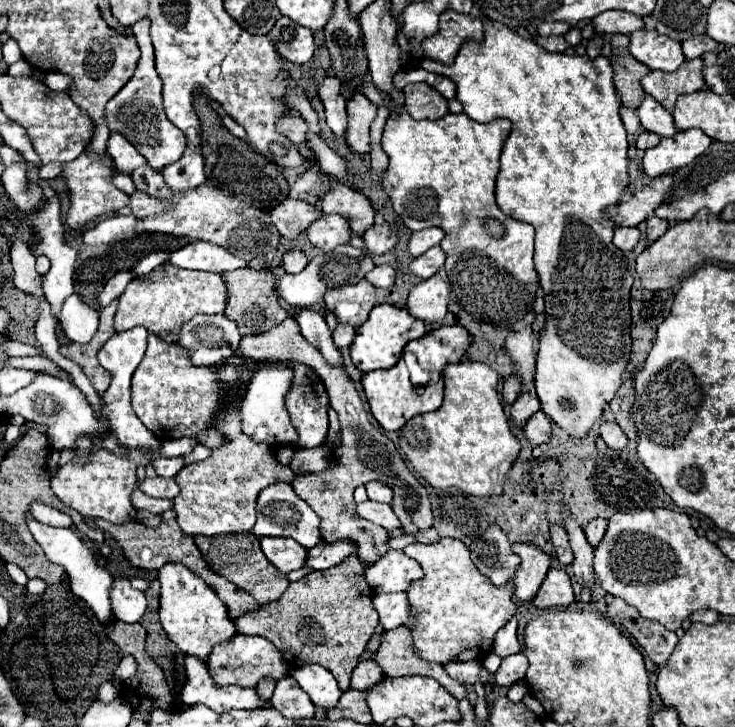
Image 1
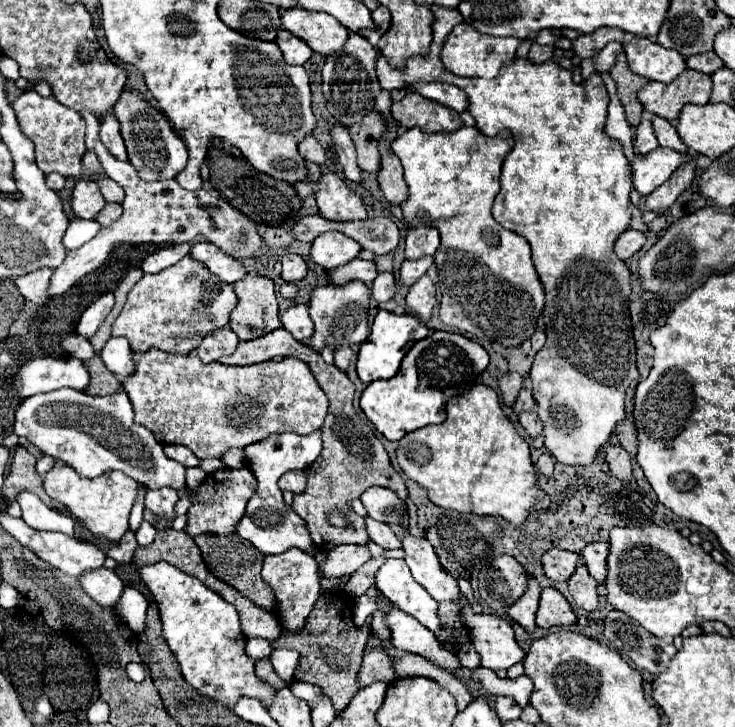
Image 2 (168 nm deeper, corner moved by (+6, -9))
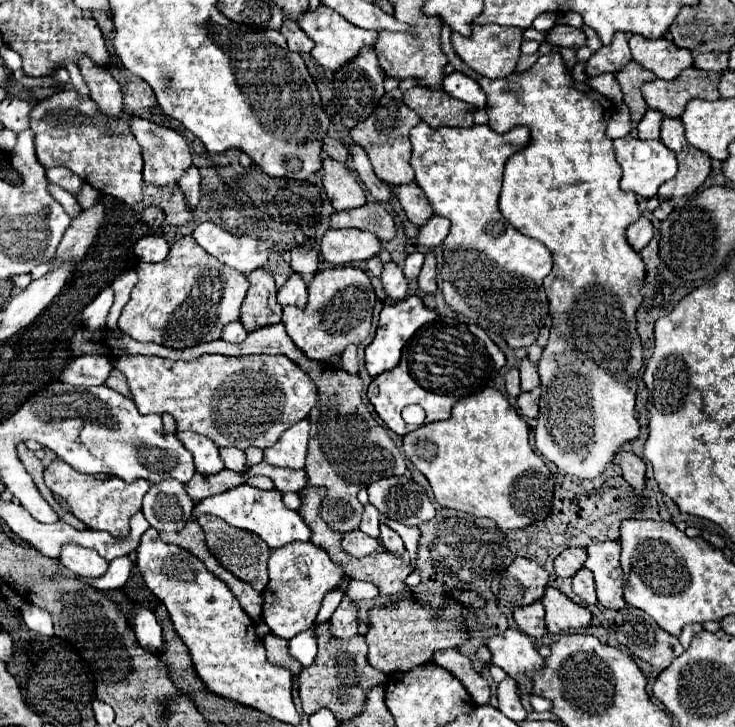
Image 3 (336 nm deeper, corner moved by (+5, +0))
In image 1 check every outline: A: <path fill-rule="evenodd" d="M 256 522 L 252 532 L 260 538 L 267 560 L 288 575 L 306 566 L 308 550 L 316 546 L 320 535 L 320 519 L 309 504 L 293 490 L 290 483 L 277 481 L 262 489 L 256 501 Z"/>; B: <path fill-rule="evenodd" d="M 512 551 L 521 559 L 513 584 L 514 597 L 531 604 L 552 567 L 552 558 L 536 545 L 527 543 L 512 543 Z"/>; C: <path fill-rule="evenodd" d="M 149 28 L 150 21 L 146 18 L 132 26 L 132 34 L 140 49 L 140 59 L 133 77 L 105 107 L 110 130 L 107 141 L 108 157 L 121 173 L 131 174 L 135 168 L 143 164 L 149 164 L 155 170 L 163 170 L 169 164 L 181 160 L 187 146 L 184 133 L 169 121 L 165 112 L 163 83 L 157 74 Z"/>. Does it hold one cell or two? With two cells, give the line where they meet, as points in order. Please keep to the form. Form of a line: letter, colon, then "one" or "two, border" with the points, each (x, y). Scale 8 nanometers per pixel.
A: two, border (260, 538), (262, 536), (289, 537), (308, 549)
B: one
C: two, border (110, 133), (114, 131), (119, 132), (145, 159), (146, 163)

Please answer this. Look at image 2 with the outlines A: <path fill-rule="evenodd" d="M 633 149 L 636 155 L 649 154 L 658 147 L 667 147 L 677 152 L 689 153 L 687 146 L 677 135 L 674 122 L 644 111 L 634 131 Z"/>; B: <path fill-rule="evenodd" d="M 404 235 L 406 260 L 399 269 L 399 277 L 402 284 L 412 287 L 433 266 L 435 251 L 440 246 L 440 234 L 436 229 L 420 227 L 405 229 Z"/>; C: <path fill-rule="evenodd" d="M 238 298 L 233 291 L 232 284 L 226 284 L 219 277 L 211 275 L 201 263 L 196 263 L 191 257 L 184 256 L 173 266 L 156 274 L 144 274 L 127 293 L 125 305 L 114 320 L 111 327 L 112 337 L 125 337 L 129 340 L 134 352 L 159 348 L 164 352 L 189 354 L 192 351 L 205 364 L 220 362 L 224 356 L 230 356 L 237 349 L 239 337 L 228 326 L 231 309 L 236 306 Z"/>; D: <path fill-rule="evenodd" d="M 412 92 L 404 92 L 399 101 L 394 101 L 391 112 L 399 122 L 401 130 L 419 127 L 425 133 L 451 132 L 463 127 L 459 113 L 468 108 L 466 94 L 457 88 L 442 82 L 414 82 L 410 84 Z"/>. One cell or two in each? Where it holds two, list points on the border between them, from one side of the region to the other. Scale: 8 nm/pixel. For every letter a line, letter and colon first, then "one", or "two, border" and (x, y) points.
A: two, border (651, 115), (650, 124), (659, 146)
B: two, border (433, 257), (425, 255), (417, 259), (406, 259)
C: two, border (227, 325), (212, 329), (198, 343), (195, 350)
D: two, border (412, 91), (438, 101), (458, 113)

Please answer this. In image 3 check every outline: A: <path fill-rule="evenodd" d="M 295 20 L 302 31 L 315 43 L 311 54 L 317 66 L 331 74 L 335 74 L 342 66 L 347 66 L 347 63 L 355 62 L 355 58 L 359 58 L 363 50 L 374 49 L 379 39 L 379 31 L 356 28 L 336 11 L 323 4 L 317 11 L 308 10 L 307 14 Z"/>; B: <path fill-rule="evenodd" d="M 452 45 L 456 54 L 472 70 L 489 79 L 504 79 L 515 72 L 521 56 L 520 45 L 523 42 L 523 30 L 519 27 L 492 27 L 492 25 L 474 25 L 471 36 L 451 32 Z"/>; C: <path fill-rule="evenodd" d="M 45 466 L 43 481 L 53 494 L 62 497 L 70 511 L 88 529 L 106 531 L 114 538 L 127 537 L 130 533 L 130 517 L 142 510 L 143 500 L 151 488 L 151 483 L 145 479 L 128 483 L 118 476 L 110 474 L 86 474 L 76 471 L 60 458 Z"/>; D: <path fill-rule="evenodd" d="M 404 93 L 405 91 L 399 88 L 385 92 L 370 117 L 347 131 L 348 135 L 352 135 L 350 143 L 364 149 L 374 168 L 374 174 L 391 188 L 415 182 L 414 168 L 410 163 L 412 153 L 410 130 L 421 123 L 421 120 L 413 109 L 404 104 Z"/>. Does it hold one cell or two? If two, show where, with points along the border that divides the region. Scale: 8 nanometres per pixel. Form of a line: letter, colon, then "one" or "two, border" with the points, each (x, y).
A: one
B: one
C: one
D: one

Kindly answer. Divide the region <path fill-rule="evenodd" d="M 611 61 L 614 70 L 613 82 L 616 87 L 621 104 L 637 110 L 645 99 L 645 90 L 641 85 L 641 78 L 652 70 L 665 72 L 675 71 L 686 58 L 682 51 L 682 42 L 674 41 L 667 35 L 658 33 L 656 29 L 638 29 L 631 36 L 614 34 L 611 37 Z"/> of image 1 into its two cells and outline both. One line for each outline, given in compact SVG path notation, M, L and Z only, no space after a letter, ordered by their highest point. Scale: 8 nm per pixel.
M656 29L633 31L628 48L637 61L651 70L673 72L686 60L682 42L674 41Z
M614 34L611 37L611 61L614 70L613 82L616 87L621 104L637 110L645 99L645 90L641 85L641 78L645 77L651 69L637 61L628 45L630 36Z

